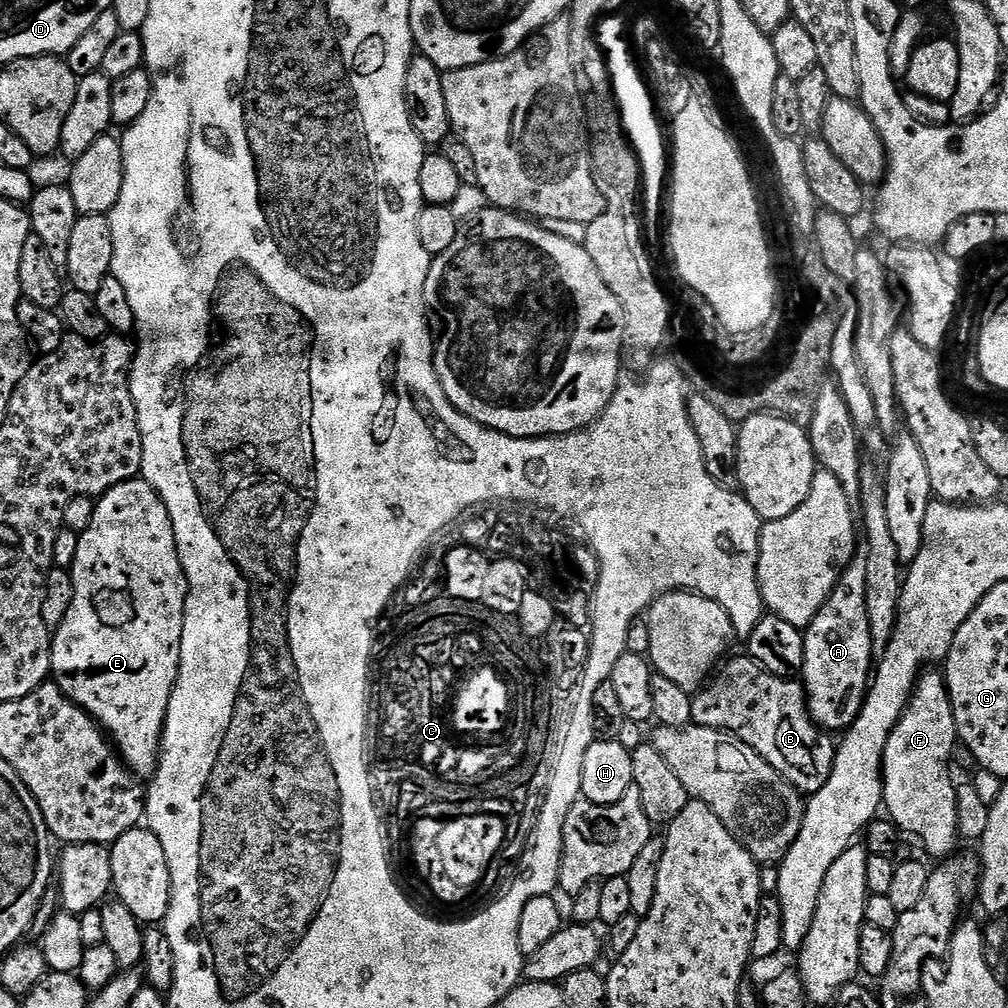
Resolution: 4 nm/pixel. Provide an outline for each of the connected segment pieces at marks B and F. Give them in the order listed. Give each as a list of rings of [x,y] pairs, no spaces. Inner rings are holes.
[[[741,654],[737,660],[731,660],[729,659],[708,683],[692,696],[692,723],[717,728],[737,736],[763,760],[770,762],[770,766],[774,766],[774,770],[785,776],[801,794],[822,790],[822,786],[826,786],[826,778],[830,778],[837,745],[833,737],[812,720],[808,712],[808,696],[804,693],[803,683],[799,679],[787,680],[770,674],[757,660],[747,654]]]
[[[928,670],[916,682],[910,702],[890,734],[884,751],[884,803],[887,819],[891,820],[901,833],[913,832],[924,843],[924,848],[936,858],[947,858],[957,851],[956,839],[960,836],[960,804],[956,801],[956,788],[952,785],[952,772],[948,763],[952,760],[952,751],[958,748],[956,723],[952,699],[948,693],[948,684],[940,670]]]

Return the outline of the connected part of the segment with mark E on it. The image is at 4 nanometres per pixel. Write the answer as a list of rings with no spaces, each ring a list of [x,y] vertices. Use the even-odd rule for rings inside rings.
[[[137,478],[122,481],[96,500],[94,518],[88,529],[79,533],[79,538],[78,554],[70,569],[74,582],[74,602],[70,602],[70,610],[66,610],[66,618],[62,618],[62,622],[54,630],[51,679],[63,690],[65,696],[70,697],[79,708],[90,713],[92,719],[104,729],[125,765],[135,772],[137,777],[148,778],[155,773],[156,763],[160,761],[160,740],[164,737],[164,723],[170,706],[170,694],[176,685],[182,654],[182,622],[186,610],[188,583],[186,574],[182,570],[182,562],[178,558],[174,526],[170,522],[170,514],[162,498],[143,478]]]

